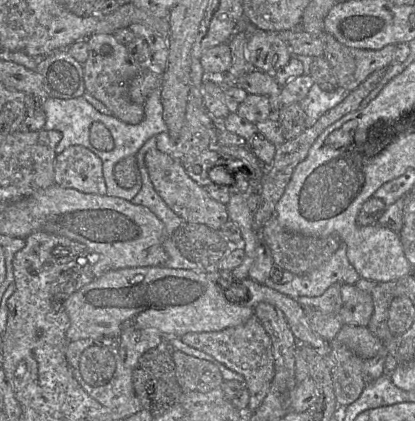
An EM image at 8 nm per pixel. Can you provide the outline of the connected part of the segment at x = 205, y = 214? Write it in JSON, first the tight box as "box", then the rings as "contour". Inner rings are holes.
{"box":[145,148,229,231],"contour":[[[154,148],[146,153],[145,165],[157,194],[185,222],[204,224],[219,231],[229,220],[226,205],[212,199],[203,187],[188,176],[185,167],[173,156]]]}

